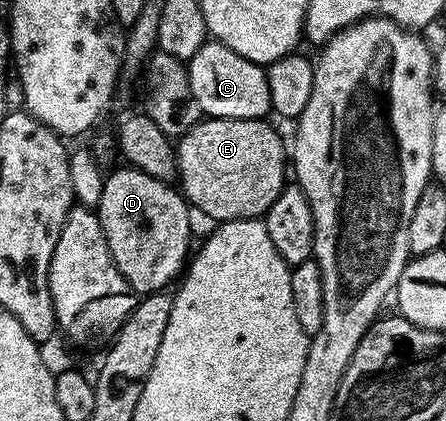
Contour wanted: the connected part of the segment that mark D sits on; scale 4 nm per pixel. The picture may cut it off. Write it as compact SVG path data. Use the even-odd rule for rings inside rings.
M122 168L108 173L103 180L101 200L97 213L109 252L127 283L136 295L157 294L168 289L167 285L184 273L189 261L191 246L191 214L189 203L174 185L162 182L159 178L149 176L134 168Z

